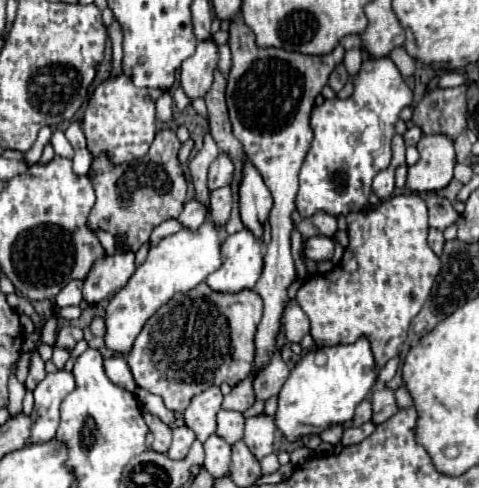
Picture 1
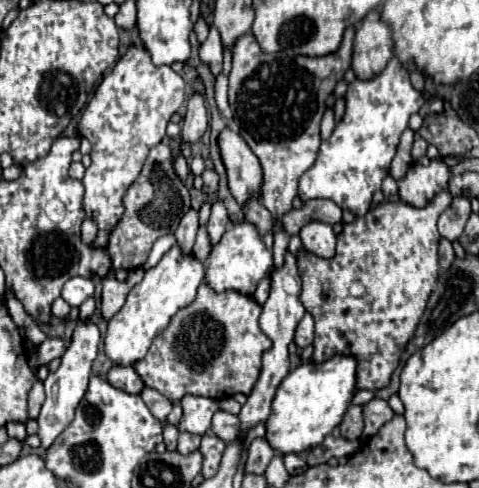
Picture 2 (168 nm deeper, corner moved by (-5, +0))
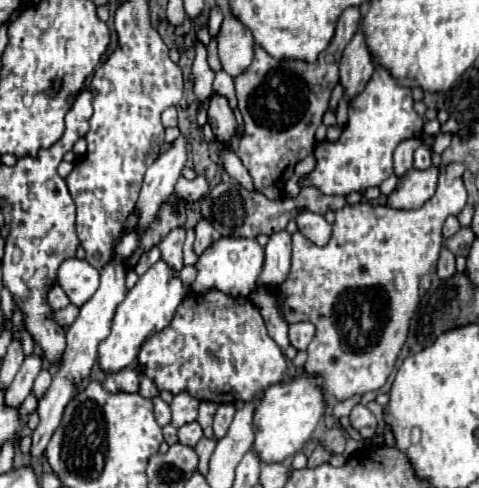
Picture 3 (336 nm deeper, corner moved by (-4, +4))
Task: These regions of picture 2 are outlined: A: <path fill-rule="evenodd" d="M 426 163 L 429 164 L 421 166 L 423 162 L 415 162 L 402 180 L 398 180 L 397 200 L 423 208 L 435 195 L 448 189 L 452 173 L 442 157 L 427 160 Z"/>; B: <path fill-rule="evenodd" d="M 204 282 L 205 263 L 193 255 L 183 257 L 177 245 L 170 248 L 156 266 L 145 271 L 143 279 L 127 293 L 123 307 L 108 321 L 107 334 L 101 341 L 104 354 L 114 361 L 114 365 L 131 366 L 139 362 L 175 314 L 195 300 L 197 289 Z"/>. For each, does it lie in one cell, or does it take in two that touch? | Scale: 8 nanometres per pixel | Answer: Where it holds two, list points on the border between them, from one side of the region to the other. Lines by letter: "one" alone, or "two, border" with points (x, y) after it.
A: one
B: one

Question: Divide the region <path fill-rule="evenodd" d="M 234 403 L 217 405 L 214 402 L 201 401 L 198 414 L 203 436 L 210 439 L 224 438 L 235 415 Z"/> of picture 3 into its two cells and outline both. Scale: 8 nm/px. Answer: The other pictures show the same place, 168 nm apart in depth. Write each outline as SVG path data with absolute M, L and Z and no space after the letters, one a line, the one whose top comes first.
M201 401L200 403L197 421L202 428L203 436L206 436L206 438L215 439L213 431L213 419L217 408L219 408L219 405L214 402Z
M234 403L221 404L217 408L216 414L213 419L214 437L217 440L226 436L228 427L232 423L235 415Z

